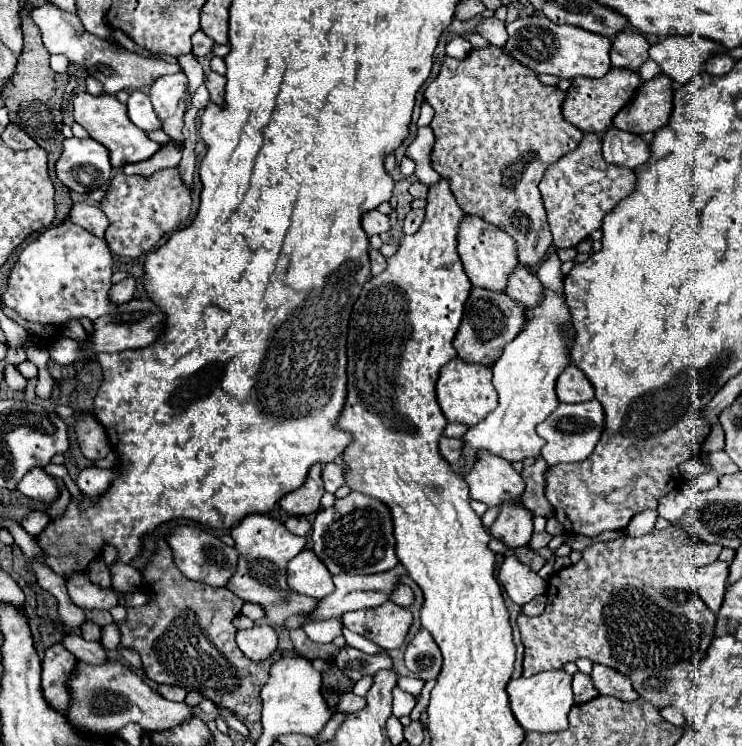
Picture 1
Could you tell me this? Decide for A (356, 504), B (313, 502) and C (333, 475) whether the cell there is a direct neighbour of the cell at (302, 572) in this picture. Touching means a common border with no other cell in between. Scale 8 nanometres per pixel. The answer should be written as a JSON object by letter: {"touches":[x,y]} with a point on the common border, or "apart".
{"A":{"touches":[322,562]},"B":"apart","C":"apart"}

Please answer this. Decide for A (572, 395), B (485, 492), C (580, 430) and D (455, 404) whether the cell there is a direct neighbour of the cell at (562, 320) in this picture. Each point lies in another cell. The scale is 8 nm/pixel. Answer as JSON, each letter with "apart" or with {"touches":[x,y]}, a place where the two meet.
{"A":{"touches":[556,380]},"B":{"touches":[492,453]},"C":{"touches":[541,422]},"D":{"touches":[496,395]}}

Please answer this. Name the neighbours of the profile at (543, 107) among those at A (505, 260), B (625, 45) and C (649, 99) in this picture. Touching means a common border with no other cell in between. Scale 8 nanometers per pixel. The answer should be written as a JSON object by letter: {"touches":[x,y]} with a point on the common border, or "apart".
{"A":{"touches":[500,229]},"B":"apart","C":"apart"}

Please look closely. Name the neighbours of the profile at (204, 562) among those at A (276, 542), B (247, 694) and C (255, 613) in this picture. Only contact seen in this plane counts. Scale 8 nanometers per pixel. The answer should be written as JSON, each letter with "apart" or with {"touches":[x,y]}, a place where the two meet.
{"A":{"touches":[236,565]},"B":{"touches":[187,576]},"C":"apart"}

